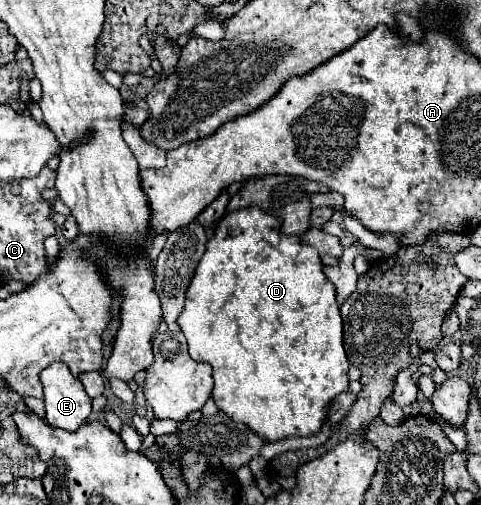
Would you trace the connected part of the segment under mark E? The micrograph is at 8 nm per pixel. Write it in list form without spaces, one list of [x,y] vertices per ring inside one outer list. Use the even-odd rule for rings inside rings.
[[[66,363],[48,365],[40,373],[40,383],[44,387],[46,419],[50,425],[76,431],[92,413],[90,397]]]

